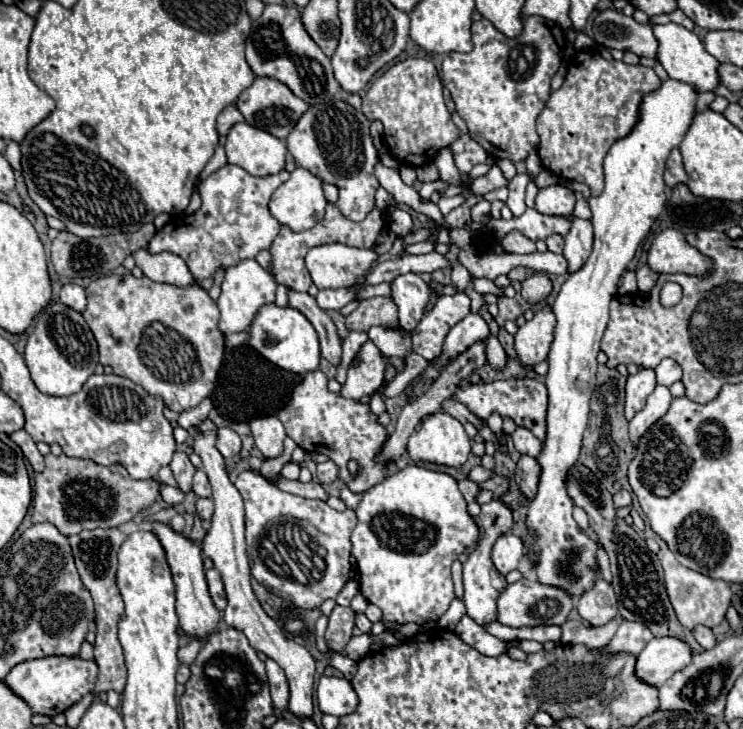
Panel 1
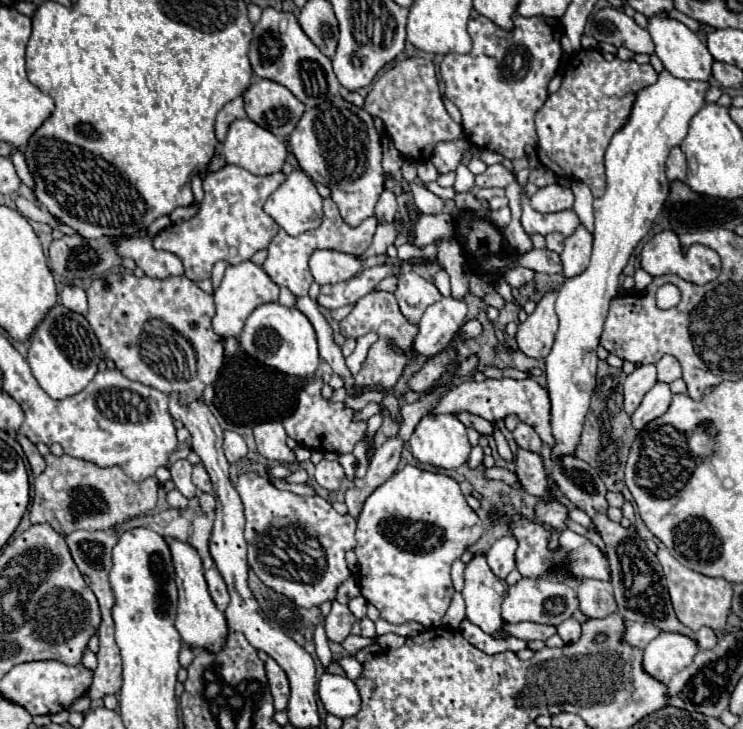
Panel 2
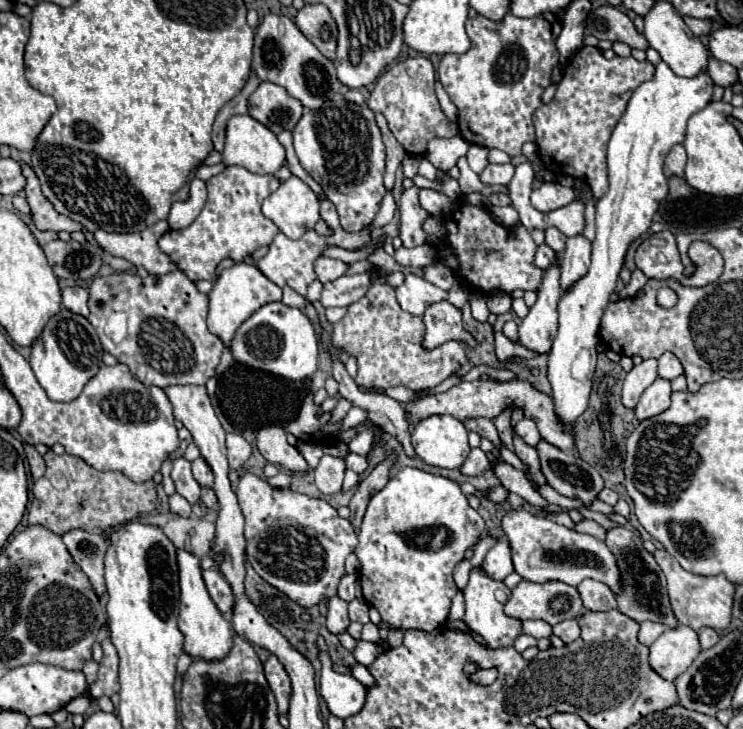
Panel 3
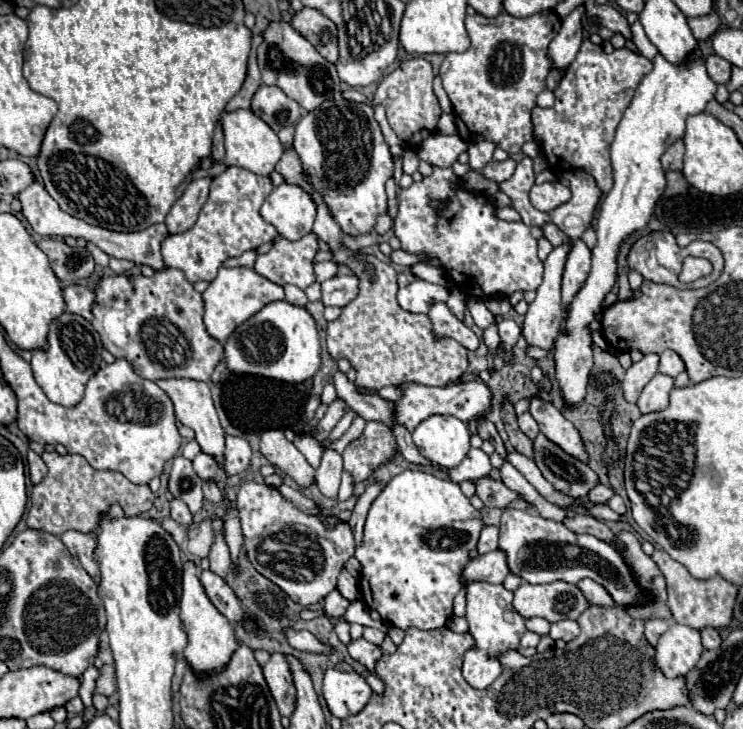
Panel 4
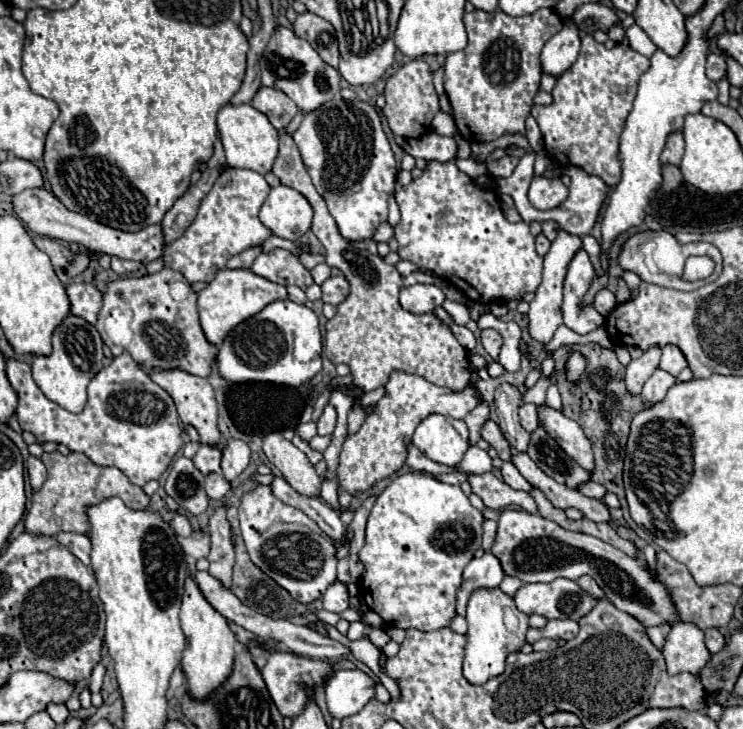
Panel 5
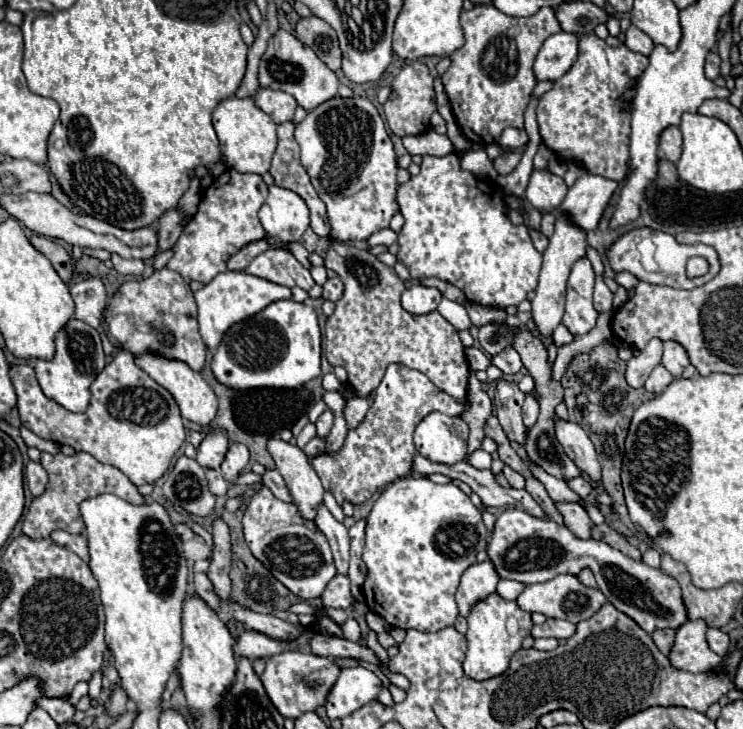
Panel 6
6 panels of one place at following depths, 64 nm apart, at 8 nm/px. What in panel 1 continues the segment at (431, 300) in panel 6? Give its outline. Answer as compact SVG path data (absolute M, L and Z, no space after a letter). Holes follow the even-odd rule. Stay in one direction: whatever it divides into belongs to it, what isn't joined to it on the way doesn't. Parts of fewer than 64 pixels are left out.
M402 274L390 282L392 300L398 306L398 324L402 330L412 332L428 304L430 286L418 274Z

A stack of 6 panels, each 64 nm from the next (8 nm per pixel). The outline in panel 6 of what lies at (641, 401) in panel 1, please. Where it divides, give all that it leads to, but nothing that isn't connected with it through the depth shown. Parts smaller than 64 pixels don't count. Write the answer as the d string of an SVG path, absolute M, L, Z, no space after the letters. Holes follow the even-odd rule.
M654 338L648 342L648 346L644 350L640 350L638 356L628 360L626 382L632 388L642 388L646 378L650 376L650 372L660 364L660 358L662 358L662 340Z

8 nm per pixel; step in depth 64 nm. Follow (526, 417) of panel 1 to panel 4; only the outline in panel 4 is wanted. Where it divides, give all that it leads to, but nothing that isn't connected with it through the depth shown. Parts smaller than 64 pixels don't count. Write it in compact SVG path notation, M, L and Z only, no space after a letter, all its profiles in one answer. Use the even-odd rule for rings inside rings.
M462 382L462 384L452 384L448 388L404 384L402 388L404 388L404 396L396 402L396 420L404 424L410 432L432 414L450 414L462 422L468 422L476 416L486 416L492 410L494 394L488 390L488 384L484 382ZM532 398L528 412L534 416L534 420L540 426L540 432L548 440L558 444L570 456L586 462L586 452L584 452L578 430L562 416L558 408L554 408L552 402L544 402L542 398Z

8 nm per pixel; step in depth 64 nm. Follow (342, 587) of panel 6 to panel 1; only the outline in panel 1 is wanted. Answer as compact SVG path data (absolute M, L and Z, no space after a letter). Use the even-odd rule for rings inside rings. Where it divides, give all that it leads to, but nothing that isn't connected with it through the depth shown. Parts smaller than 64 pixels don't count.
M336 606L328 616L328 630L324 634L328 650L342 652L348 640L352 638L352 628L354 628L354 612L350 608Z

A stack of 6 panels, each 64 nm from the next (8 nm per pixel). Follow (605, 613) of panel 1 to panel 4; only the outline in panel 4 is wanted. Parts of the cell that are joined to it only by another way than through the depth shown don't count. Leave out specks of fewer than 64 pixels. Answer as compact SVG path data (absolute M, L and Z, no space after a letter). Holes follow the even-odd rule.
M584 578L584 580L578 582L578 588L582 590L582 594L586 596L586 600L588 600L590 606L602 606L602 608L614 606L612 596L610 596L610 594L606 592L606 588L602 588L598 582L594 582L594 580L590 580L590 578Z

